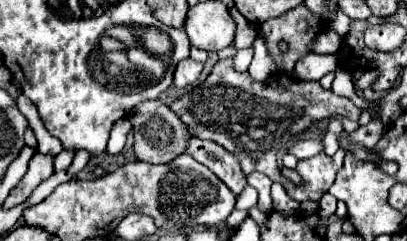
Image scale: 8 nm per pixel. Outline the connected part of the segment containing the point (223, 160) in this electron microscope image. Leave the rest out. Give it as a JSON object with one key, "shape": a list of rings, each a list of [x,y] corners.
{"shape":[[[192,137],[186,153],[192,155],[198,163],[212,169],[214,175],[234,193],[234,197],[238,197],[247,186],[247,179],[244,179],[244,175],[240,171],[238,159],[224,147],[212,143],[212,141]]]}

